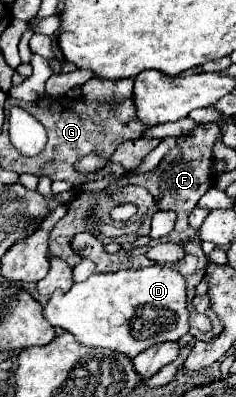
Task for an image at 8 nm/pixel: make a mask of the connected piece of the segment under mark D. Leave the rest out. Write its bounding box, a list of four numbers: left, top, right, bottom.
[42,265,188,357]

